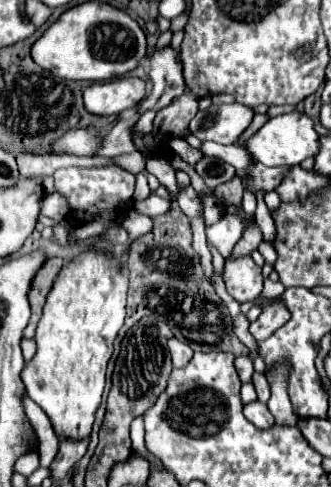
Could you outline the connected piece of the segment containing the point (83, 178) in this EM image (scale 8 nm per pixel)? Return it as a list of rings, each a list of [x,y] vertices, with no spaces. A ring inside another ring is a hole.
[[[102,165],[102,167],[68,167],[58,169],[54,173],[54,185],[56,191],[68,197],[70,203],[70,217],[78,221],[90,221],[100,211],[116,211],[124,213],[122,201],[132,199],[136,177],[128,171],[124,171],[118,165]]]

